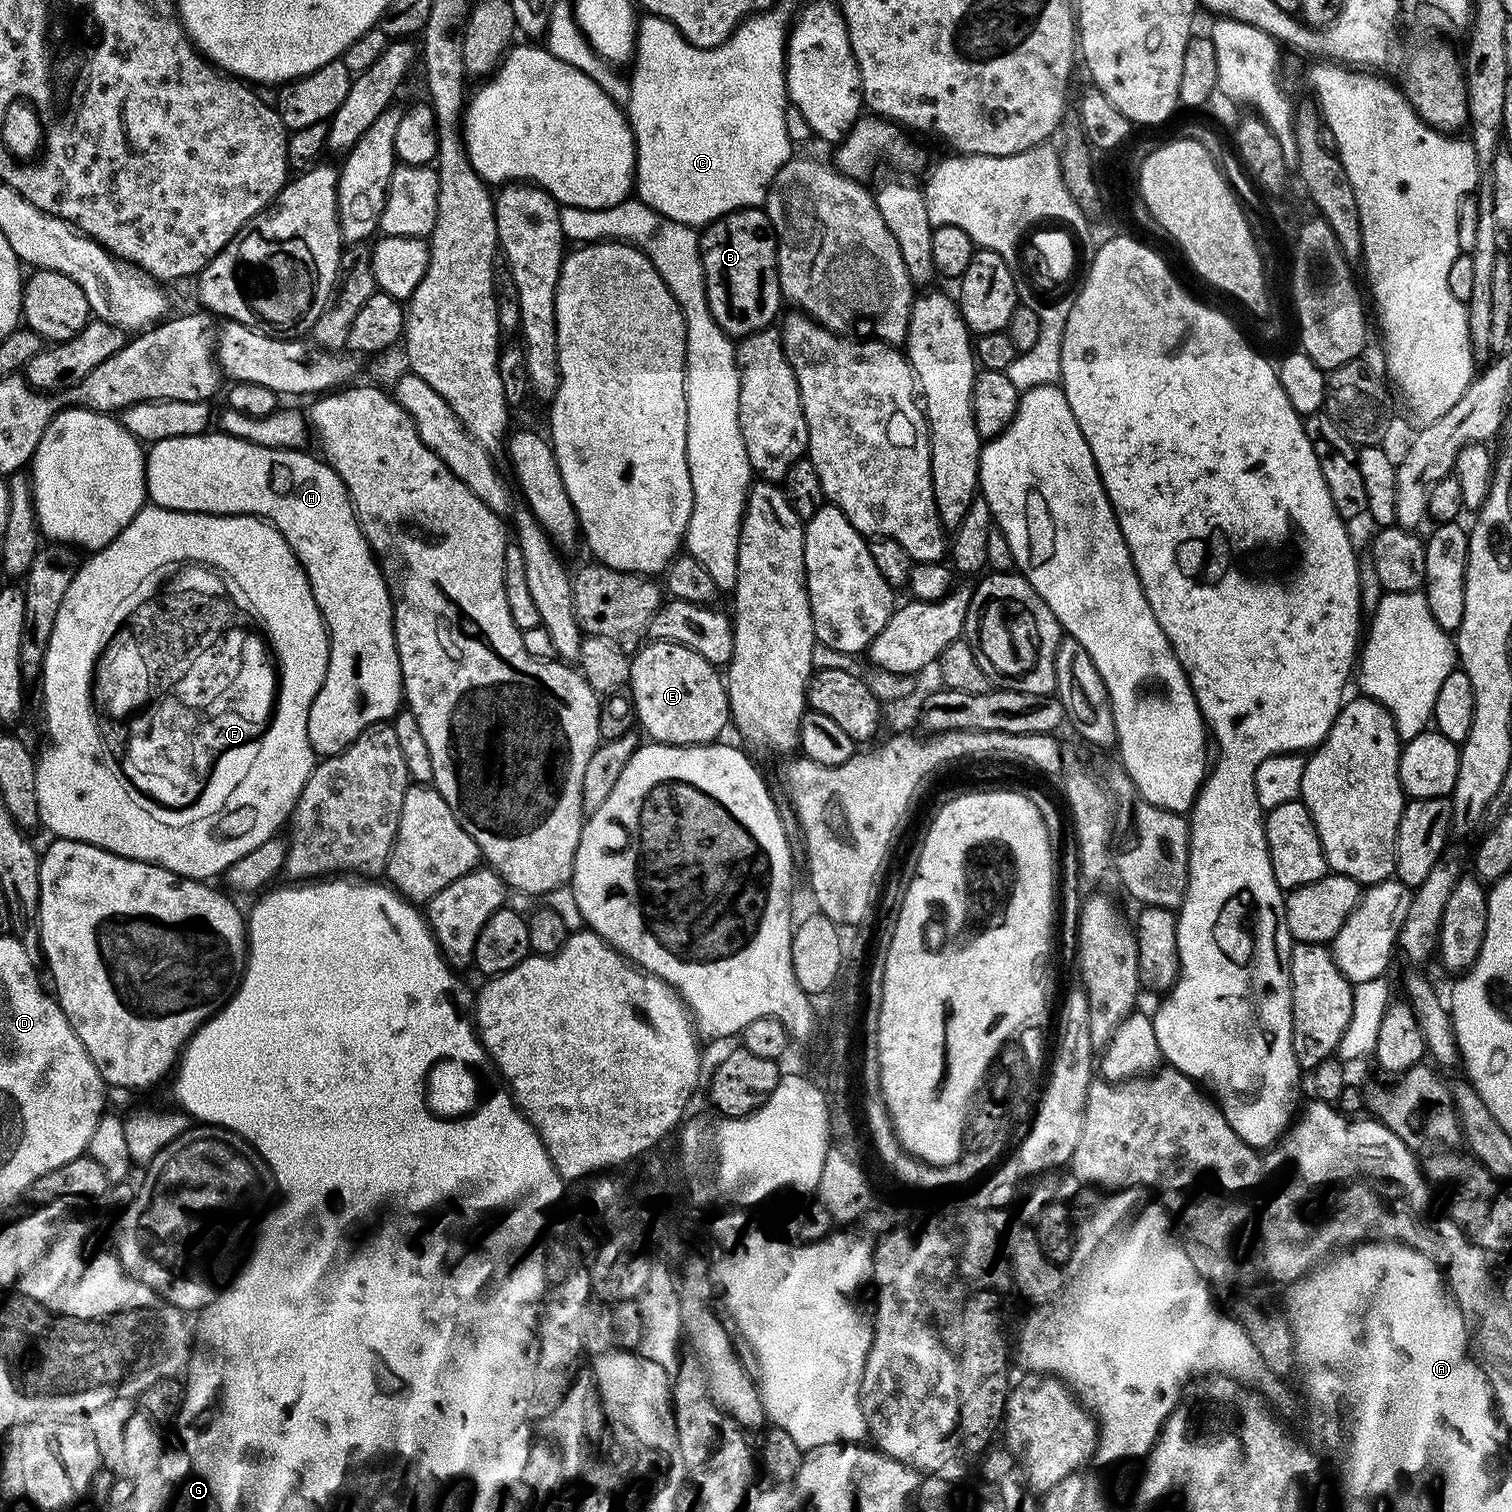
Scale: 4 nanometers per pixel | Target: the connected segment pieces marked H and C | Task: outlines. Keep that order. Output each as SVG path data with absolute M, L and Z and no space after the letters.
M209 430L200 433L198 436L179 436L178 438L166 438L157 440L147 449L144 473L148 483L147 499L157 508L169 508L175 512L201 512L211 516L259 516L261 520L267 520L273 524L286 538L286 542L294 550L298 562L304 568L306 578L310 582L310 590L314 594L314 602L322 614L324 624L328 627L328 665L326 666L326 678L310 706L310 714L306 722L306 734L317 757L333 756L338 754L362 730L366 730L370 724L383 724L391 721L392 717L402 708L402 697L404 695L404 679L398 662L398 650L396 649L396 635L392 625L392 599L388 593L388 587L384 581L384 573L372 554L372 547L366 542L362 530L356 521L356 511L348 497L346 486L342 478L323 459L311 456L311 451L297 450L295 448L267 448L246 442L242 438L234 438L219 430Z
M773 6L767 12L758 12L755 16L741 22L734 34L726 42L716 48L695 48L668 20L660 16L644 14L639 17L636 25L636 50L634 60L636 66L630 75L630 96L626 105L628 122L632 126L632 137L636 139L636 174L634 192L641 203L650 206L658 214L680 222L697 230L713 224L726 214L737 212L743 208L758 208L767 201L768 187L773 178L782 170L787 160L793 159L794 145L786 134L786 110L790 106L788 87L784 77L784 66L788 50L788 33L790 31L790 12L779 6Z

